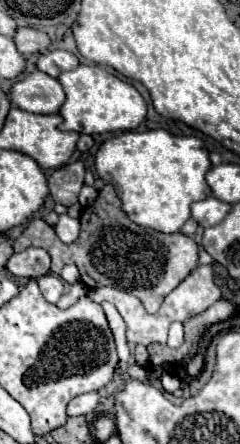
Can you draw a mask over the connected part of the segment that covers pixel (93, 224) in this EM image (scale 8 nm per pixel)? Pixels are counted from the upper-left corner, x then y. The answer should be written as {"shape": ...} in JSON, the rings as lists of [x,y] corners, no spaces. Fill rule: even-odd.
{"shape":[[[104,185],[98,193],[94,205],[86,207],[82,217],[82,233],[76,243],[66,245],[58,239],[54,229],[42,221],[32,219],[24,233],[16,239],[16,251],[24,251],[28,247],[42,247],[52,257],[52,273],[58,275],[64,265],[68,265],[74,257],[74,265],[80,269],[82,281],[94,281],[96,287],[116,287],[126,293],[136,295],[150,313],[162,305],[164,297],[176,289],[196,267],[198,267],[198,245],[192,237],[184,233],[164,235],[146,227],[140,227],[128,219],[122,211],[122,203],[112,185]]]}

